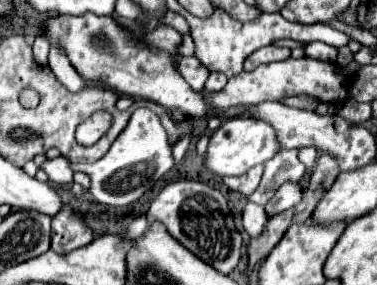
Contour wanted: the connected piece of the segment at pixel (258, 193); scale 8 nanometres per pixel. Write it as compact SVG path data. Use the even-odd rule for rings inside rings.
M281 150L275 158L267 160L259 188L249 196L251 202L265 206L281 184L293 180L299 182L305 174L305 166L299 160L299 150Z

